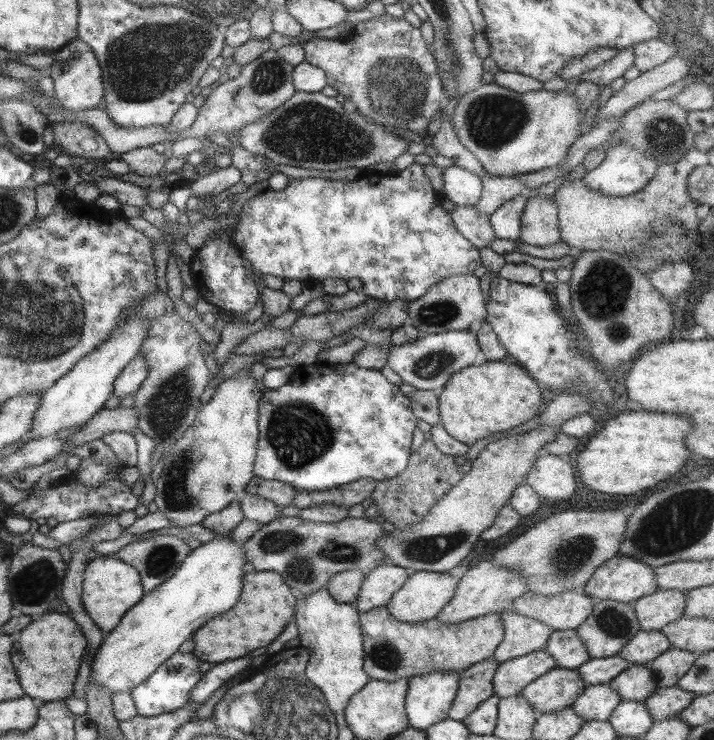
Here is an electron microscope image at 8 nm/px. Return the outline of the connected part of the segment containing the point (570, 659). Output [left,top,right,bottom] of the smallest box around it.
[542,629,590,670]

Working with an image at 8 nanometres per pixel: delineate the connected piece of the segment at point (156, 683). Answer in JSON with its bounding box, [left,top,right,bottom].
[130,652,202,716]

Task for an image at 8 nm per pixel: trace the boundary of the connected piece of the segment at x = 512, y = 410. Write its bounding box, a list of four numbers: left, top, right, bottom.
[438,361,541,445]

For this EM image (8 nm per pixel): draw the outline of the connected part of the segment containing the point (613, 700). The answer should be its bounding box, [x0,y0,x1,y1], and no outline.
[570,684,620,721]

